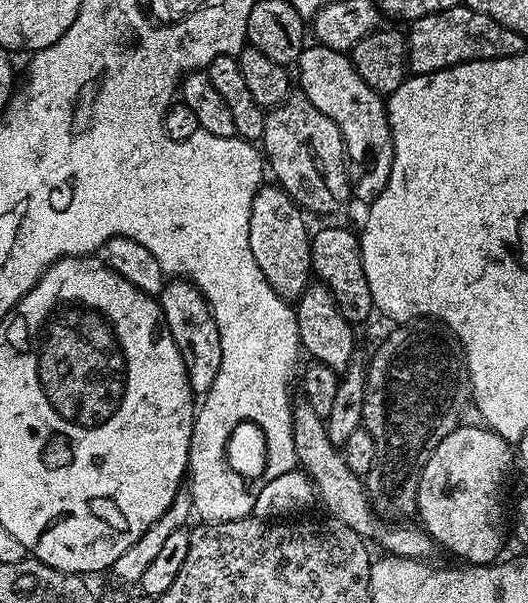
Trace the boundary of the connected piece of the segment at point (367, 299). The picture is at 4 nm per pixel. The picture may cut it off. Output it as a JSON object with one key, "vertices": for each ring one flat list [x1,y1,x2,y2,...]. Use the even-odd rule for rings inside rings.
{"vertices":[[326,226,319,234,315,233,310,240,310,265,317,281,327,286,340,308,340,312,351,324,366,322,376,310,372,300,372,288,368,276,364,276,362,243,359,235,342,226]]}

